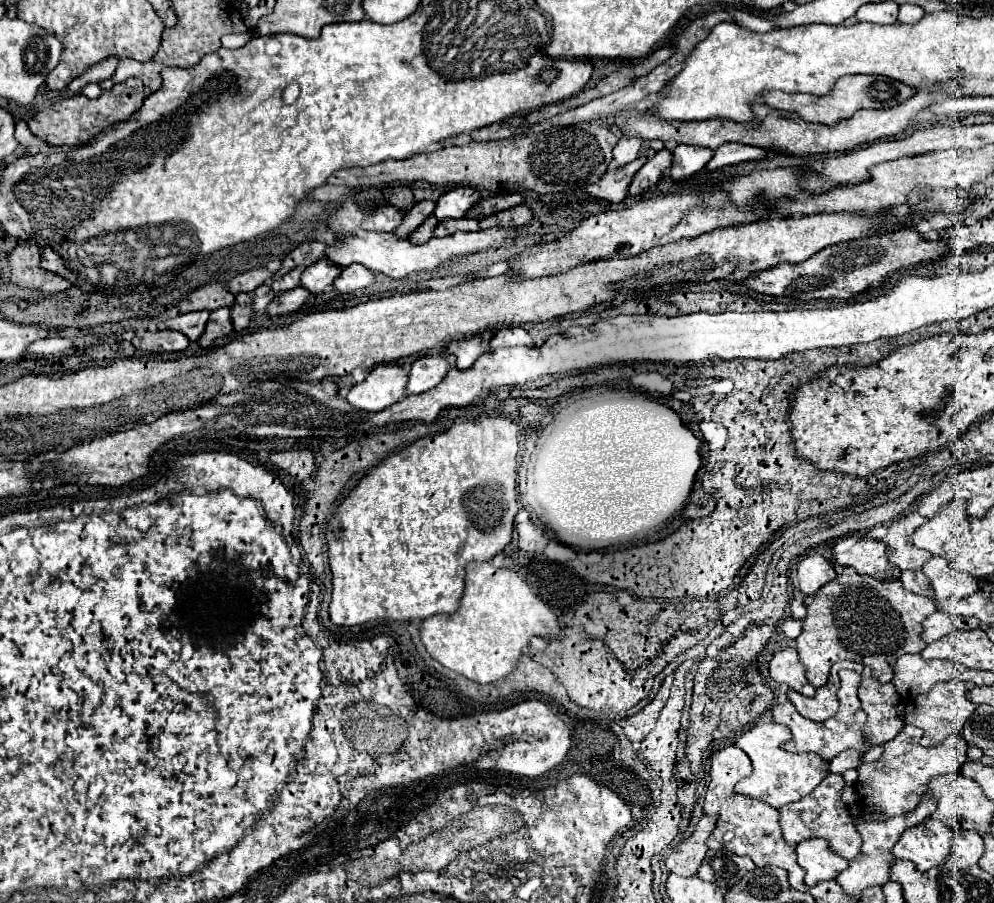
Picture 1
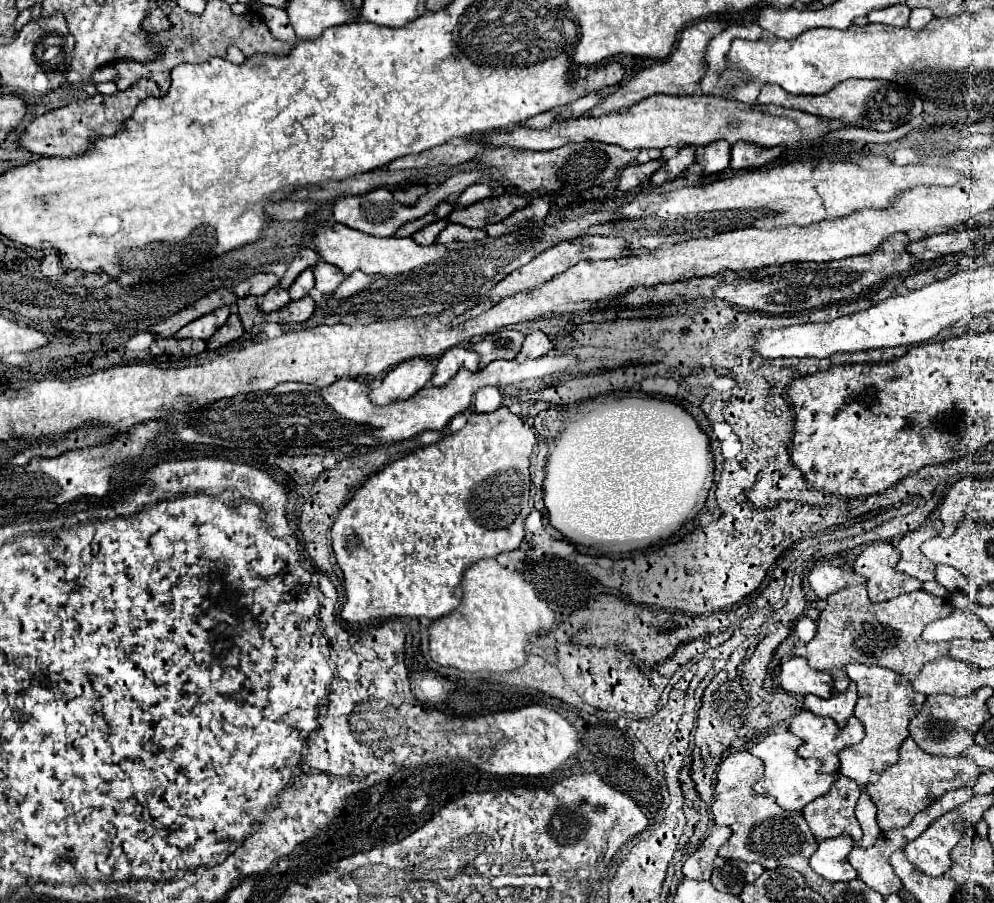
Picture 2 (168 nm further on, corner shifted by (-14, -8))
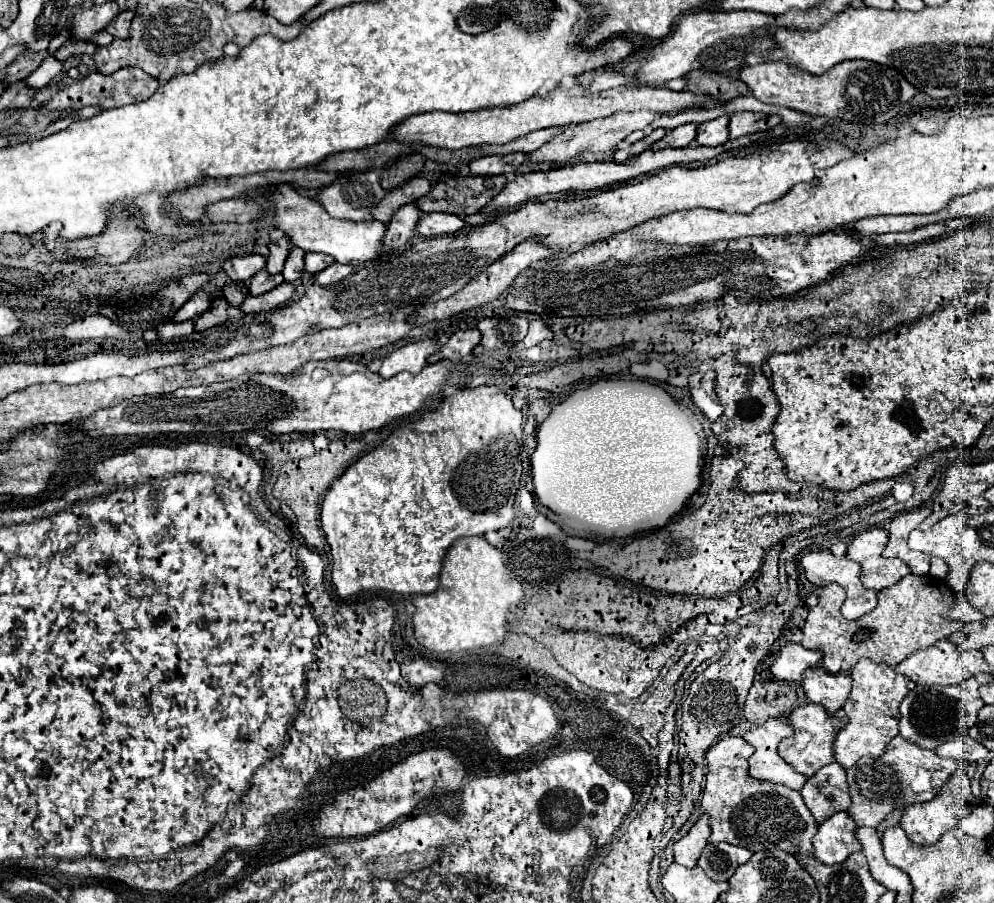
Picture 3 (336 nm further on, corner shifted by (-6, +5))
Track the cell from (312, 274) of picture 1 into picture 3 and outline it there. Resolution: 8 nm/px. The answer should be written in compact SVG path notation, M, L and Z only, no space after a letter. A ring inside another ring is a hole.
M307 253L305 255L305 271L315 275L319 271L323 271L327 265L333 265L335 259L329 255L321 255L321 253Z

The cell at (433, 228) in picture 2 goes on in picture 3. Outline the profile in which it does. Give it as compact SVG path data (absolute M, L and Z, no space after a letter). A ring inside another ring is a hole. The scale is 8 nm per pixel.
M411 203L411 205L403 205L391 219L391 223L387 225L387 235L383 239L383 245L387 245L385 249L399 249L405 243L409 243L415 237L415 229L419 223L421 211Z

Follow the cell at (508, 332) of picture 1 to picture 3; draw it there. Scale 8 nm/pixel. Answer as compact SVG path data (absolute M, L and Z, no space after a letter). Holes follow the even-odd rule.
M531 321L531 323L529 323L527 337L523 339L523 347L533 347L533 345L539 345L541 341L551 339L551 337L553 337L553 333L551 333L551 329L549 329L543 321Z

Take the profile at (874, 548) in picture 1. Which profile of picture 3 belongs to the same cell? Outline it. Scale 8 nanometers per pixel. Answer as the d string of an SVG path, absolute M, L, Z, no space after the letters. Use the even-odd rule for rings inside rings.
M867 529L857 535L847 549L847 557L861 563L861 583L867 589L881 591L895 585L911 571L899 559L885 559L883 549L887 547L889 535L885 529Z

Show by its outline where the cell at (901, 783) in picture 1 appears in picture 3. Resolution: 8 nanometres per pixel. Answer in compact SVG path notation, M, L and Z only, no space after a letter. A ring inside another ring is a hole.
M897 735L885 747L883 757L861 759L847 771L849 795L853 801L849 813L859 827L877 827L877 823L883 821L897 807L931 801L941 791L949 775L953 775L957 769L957 759L943 759L935 751L917 747L915 743Z

